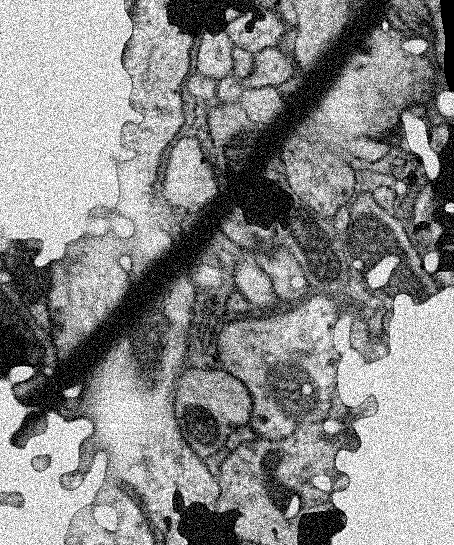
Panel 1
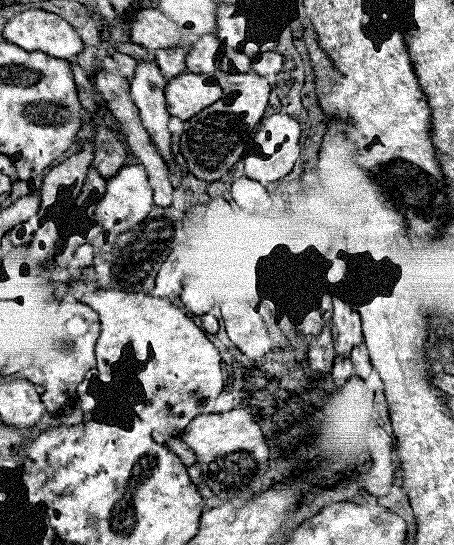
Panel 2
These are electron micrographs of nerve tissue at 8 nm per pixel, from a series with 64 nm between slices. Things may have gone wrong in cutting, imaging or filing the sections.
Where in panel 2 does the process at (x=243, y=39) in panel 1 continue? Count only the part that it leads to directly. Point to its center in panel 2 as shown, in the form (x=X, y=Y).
(x=188, y=8)

